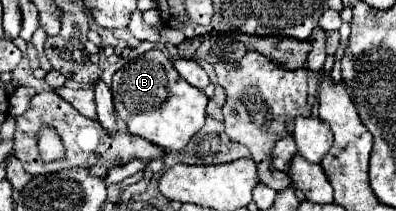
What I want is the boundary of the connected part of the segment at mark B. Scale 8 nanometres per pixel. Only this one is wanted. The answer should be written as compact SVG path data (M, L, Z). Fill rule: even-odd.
M161 50L145 52L119 68L113 74L111 92L117 116L127 124L129 134L141 136L165 152L179 152L203 128L207 96L185 82Z

